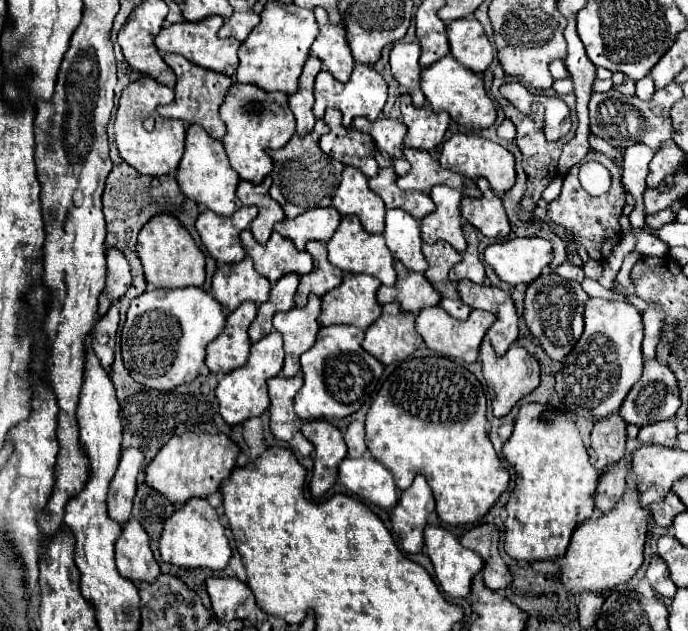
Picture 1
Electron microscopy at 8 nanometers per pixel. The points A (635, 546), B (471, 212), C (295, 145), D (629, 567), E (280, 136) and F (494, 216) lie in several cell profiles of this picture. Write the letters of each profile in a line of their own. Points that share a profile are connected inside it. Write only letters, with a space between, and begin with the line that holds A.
A D
B F
C
E

